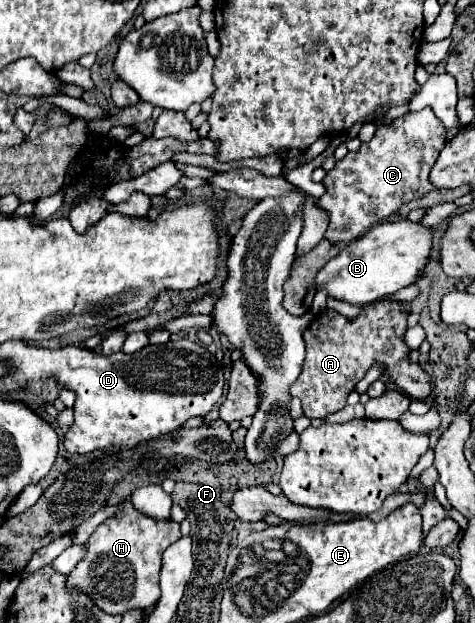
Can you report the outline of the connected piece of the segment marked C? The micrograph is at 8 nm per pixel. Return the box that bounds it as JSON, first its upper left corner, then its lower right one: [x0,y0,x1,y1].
[317,108,445,242]

